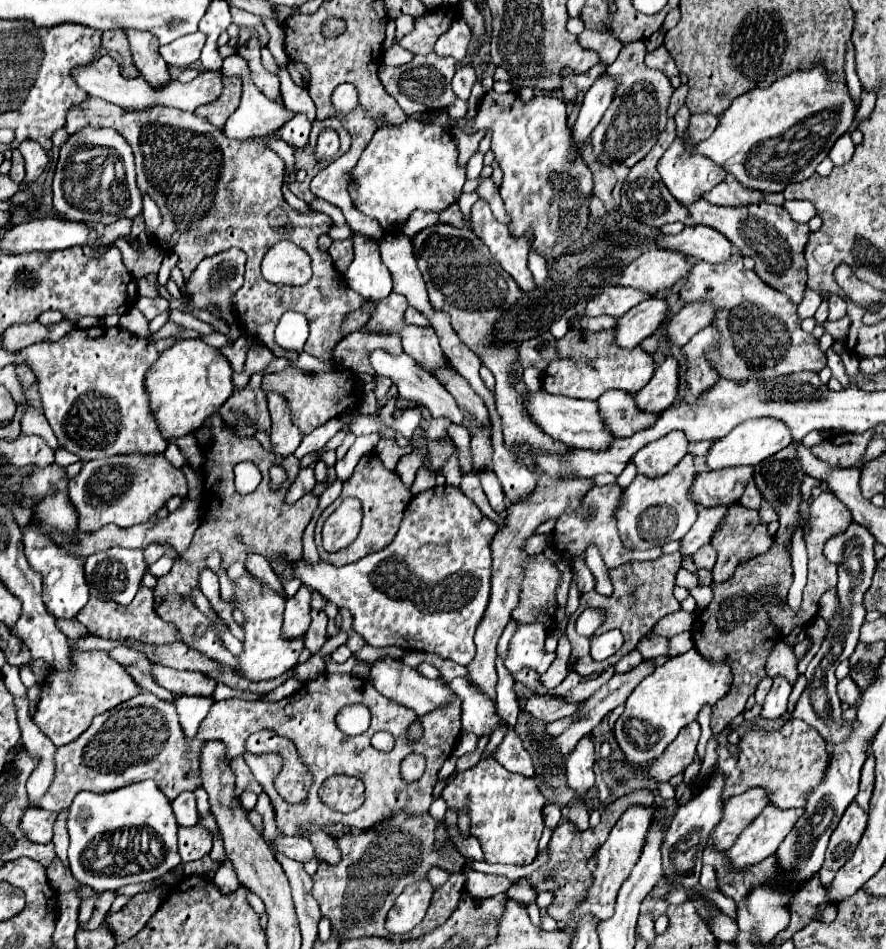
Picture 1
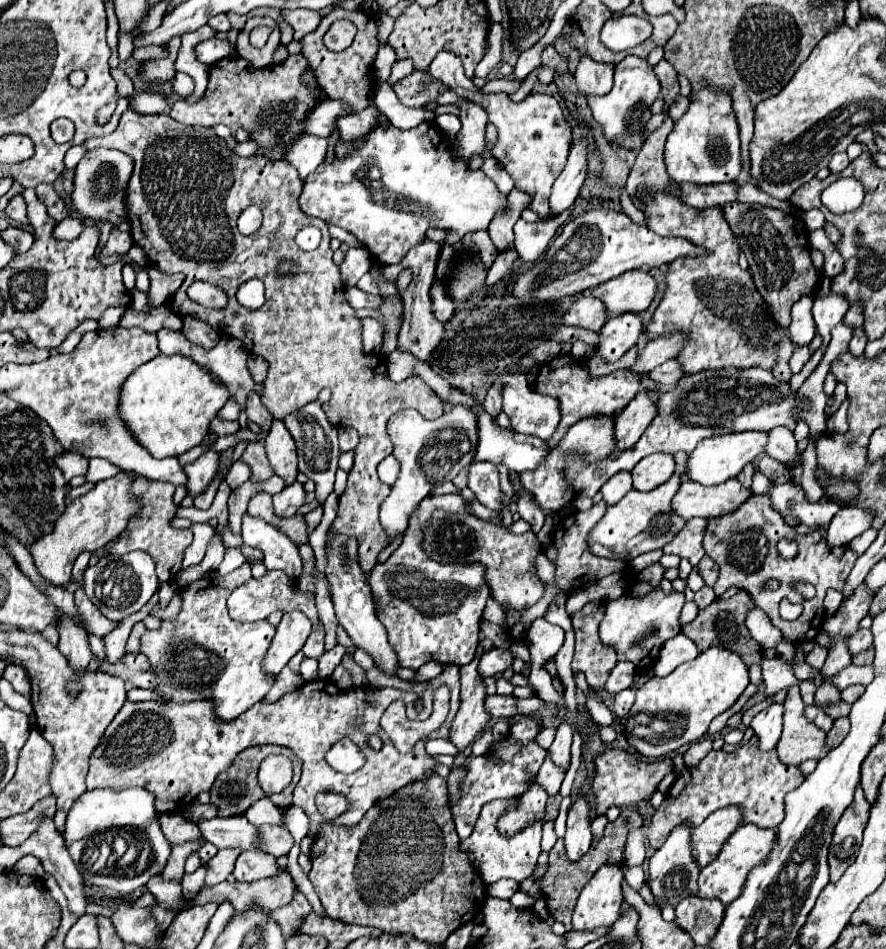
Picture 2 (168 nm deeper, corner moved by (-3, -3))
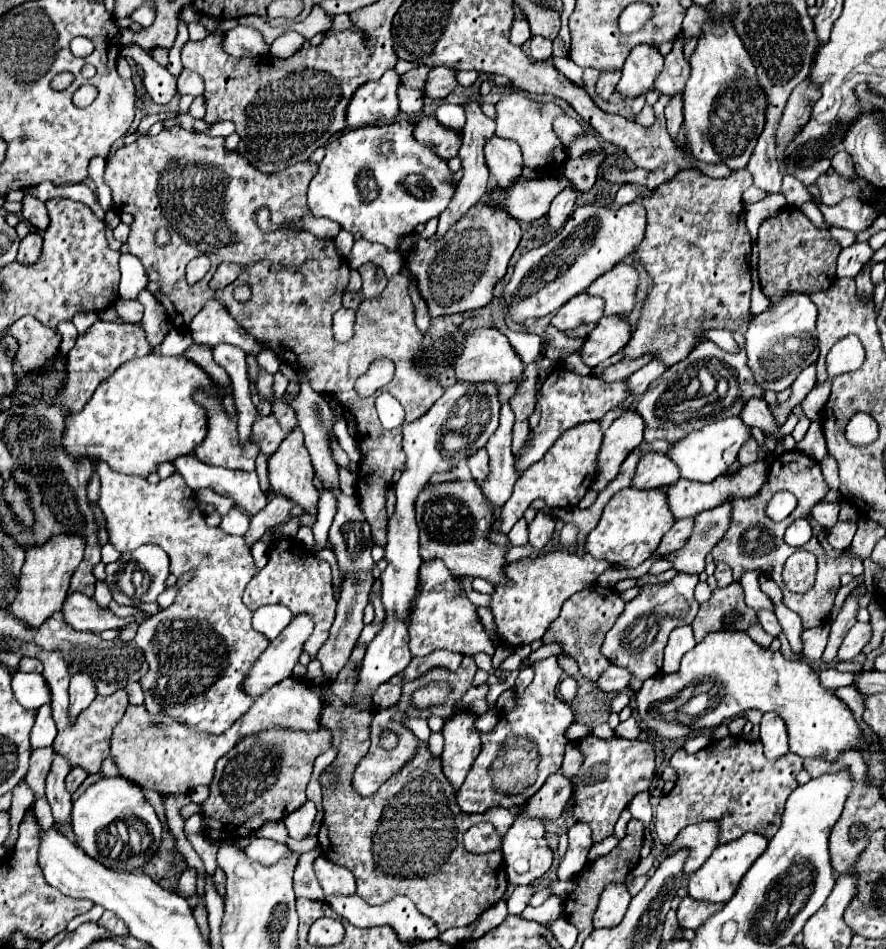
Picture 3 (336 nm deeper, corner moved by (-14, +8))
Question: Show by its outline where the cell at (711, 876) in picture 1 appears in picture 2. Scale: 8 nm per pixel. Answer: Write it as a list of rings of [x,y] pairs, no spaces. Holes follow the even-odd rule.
[[[741,825],[741,829],[737,829],[727,839],[727,843],[723,845],[717,859],[701,869],[699,897],[719,899],[723,905],[729,905],[733,899],[737,899],[741,889],[745,887],[747,873],[753,867],[761,865],[761,861],[765,861],[765,857],[769,857],[769,849],[773,849],[773,841],[777,841],[775,829],[757,829],[755,825]]]

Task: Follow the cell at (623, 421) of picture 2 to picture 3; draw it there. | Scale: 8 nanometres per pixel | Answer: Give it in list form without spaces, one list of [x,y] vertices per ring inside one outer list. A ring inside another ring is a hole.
[[[634,410],[624,412],[618,420],[612,422],[612,426],[604,432],[604,442],[598,454],[596,478],[590,486],[592,490],[602,492],[608,486],[608,482],[616,478],[620,464],[642,442],[642,432],[644,432],[644,420]]]

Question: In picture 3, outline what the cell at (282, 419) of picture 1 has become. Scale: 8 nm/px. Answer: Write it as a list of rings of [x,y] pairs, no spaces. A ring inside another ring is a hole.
[[[294,428],[284,442],[280,444],[280,448],[270,456],[268,460],[268,478],[270,478],[270,486],[276,494],[292,498],[292,502],[296,506],[302,506],[302,510],[306,514],[310,514],[312,518],[316,518],[316,502],[318,502],[318,490],[312,484],[314,478],[314,468],[312,468],[312,460],[310,454],[304,446],[304,434],[300,434],[300,428]]]

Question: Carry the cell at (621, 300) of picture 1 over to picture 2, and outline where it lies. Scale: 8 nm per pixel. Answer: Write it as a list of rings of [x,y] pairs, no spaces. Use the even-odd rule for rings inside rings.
[[[583,293],[563,315],[565,325],[577,325],[593,331],[599,331],[605,325],[605,321],[605,305],[601,305],[601,301],[597,301],[591,293]]]

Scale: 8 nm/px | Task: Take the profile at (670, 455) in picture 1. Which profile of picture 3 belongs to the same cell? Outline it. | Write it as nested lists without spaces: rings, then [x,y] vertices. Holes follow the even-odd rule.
[[[648,452],[640,458],[636,474],[630,482],[630,488],[636,490],[652,490],[652,488],[668,488],[680,478],[678,466],[666,454]]]

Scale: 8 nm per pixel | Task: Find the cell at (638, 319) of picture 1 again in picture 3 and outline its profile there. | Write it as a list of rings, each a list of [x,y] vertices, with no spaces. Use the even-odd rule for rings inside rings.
[[[604,316],[596,328],[586,336],[582,348],[578,350],[582,362],[596,368],[606,358],[620,352],[630,340],[630,326],[620,316]]]

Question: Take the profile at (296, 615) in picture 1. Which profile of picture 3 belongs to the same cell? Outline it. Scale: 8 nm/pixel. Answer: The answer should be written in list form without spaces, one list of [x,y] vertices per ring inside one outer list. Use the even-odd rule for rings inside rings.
[[[308,614],[292,618],[292,622],[282,630],[282,634],[272,640],[264,654],[256,660],[256,666],[252,666],[248,678],[244,678],[242,682],[242,690],[258,698],[260,694],[264,694],[264,690],[288,678],[292,674],[292,668],[298,664],[304,640],[312,634],[312,628],[314,624]]]

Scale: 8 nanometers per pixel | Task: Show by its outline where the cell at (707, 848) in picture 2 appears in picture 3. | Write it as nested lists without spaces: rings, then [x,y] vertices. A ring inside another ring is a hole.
[[[698,822],[684,828],[672,844],[666,846],[664,856],[674,854],[680,848],[688,850],[688,862],[684,864],[684,872],[696,872],[718,846],[718,824],[716,822]]]

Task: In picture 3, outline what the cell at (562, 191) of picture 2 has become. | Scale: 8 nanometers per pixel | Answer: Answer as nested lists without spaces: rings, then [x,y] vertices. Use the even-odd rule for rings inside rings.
[[[564,190],[554,198],[550,212],[548,212],[548,222],[546,222],[550,236],[560,232],[560,228],[564,226],[568,216],[572,214],[574,206],[576,206],[576,190]]]

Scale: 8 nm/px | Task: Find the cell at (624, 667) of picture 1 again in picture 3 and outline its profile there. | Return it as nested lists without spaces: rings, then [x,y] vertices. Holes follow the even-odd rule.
[[[610,666],[604,674],[600,674],[598,680],[594,680],[596,688],[600,692],[622,692],[626,690],[630,682],[630,672],[626,668],[620,668],[620,666]]]

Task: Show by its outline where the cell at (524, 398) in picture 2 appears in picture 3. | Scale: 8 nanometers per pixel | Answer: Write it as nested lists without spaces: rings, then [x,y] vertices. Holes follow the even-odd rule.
[[[480,328],[480,330],[468,334],[468,338],[464,338],[464,342],[462,342],[462,350],[460,350],[458,362],[454,366],[456,378],[464,380],[464,382],[482,382],[482,380],[492,378],[498,384],[506,384],[510,380],[520,384],[522,370],[524,370],[522,360],[516,356],[508,338],[496,328]]]

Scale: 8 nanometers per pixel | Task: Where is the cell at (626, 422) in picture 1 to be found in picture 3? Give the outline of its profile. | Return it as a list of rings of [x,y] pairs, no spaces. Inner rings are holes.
[[[588,422],[574,426],[566,430],[554,446],[546,452],[546,456],[532,464],[526,472],[522,472],[516,480],[514,492],[508,498],[508,502],[502,506],[500,512],[500,532],[508,534],[512,526],[522,518],[524,510],[534,502],[534,500],[544,500],[550,508],[574,508],[578,502],[584,498],[584,494],[590,488],[590,482],[594,480],[596,474],[596,456],[602,444],[602,430],[598,422]]]

